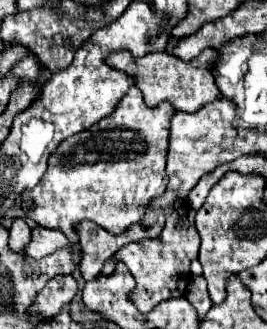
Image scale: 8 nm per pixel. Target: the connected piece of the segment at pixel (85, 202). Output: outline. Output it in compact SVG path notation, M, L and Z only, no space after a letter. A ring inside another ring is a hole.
M130 87L128 93L118 101L116 109L112 115L104 117L100 123L92 125L90 129L76 133L68 139L64 139L56 153L52 153L48 161L48 169L36 189L26 189L22 195L22 211L24 215L48 229L60 229L74 245L78 245L78 237L72 229L72 223L78 223L82 219L90 219L96 225L104 227L112 235L124 233L130 225L138 223L150 201L158 195L164 193L168 177L164 171L166 165L166 149L168 149L168 127L170 127L170 117L174 109L170 103L160 103L154 109L146 107L142 93L138 87Z

